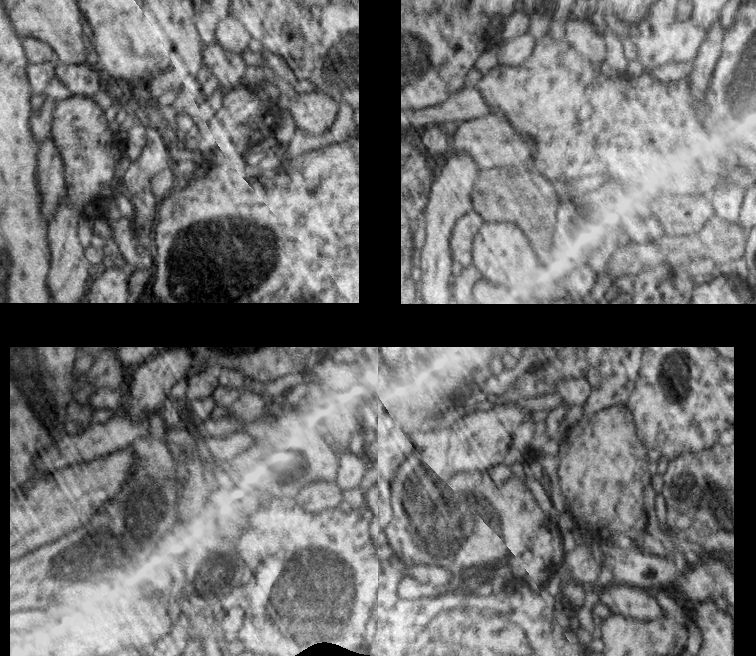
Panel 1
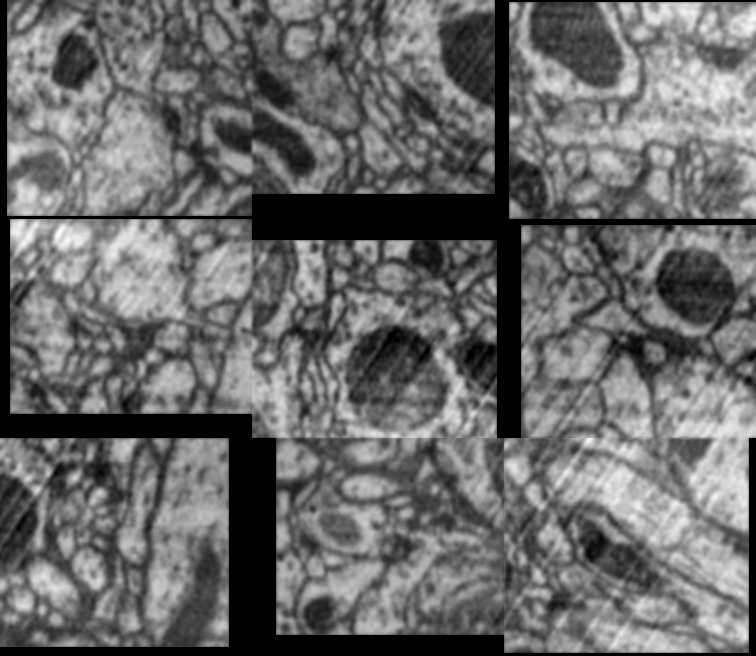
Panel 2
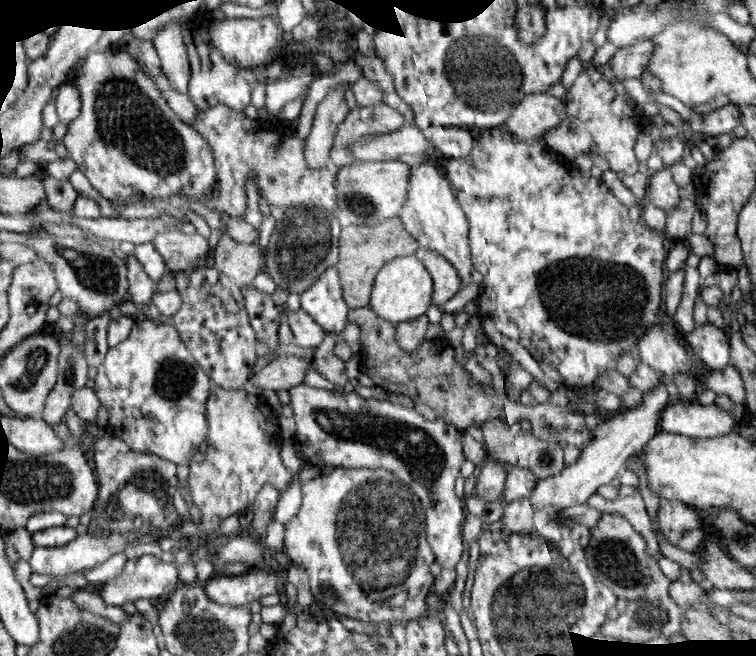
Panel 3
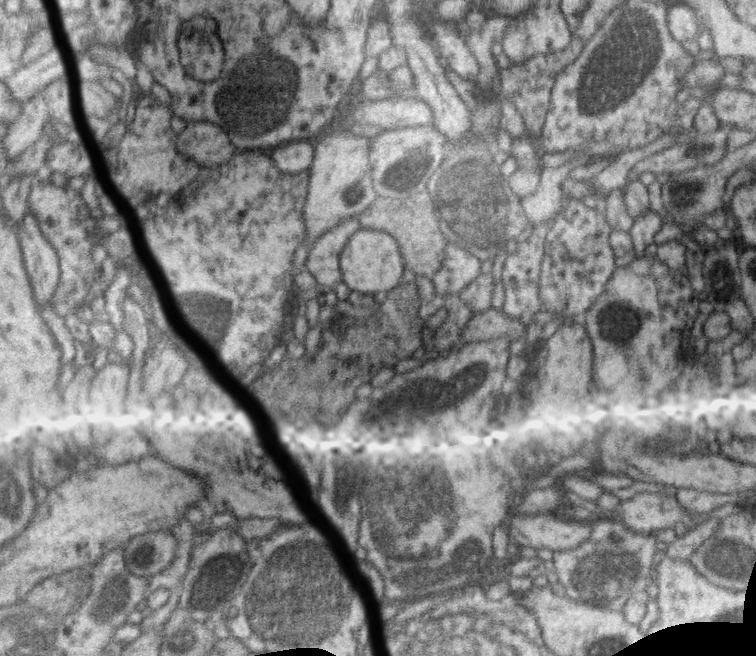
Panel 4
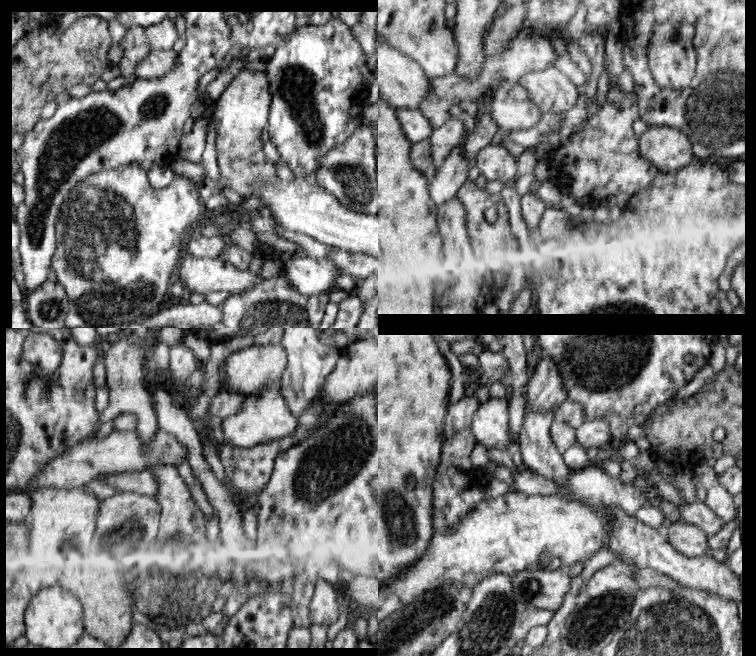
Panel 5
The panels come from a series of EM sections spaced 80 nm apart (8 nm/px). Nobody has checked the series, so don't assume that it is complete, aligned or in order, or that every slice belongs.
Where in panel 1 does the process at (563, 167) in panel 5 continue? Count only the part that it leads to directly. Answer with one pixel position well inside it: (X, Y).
(243, 120)

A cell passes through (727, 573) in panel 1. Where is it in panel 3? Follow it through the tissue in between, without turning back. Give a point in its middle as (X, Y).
(150, 577)

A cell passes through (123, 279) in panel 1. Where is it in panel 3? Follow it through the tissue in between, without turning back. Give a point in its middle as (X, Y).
(712, 343)

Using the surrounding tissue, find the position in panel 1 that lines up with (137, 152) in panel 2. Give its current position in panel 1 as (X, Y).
(598, 462)

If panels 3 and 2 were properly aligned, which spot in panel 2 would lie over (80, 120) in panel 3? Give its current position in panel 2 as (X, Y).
(524, 23)

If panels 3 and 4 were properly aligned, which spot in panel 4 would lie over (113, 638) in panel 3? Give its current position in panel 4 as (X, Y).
(701, 563)

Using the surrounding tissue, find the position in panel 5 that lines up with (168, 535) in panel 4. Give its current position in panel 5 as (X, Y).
(549, 571)

